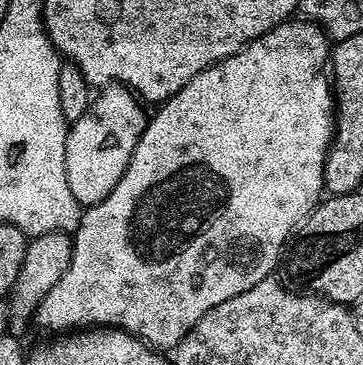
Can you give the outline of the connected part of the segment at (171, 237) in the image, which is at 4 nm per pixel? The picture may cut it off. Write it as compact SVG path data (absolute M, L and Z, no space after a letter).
M303 17L289 18L287 21L278 24L274 29L270 29L262 37L250 41L238 53L202 69L202 73L194 76L186 86L178 89L178 93L174 93L170 98L164 100L153 111L156 112L153 115L151 112L142 137L138 137L138 145L134 145L134 153L130 157L130 165L126 165L126 173L122 173L122 181L118 181L118 185L114 185L112 192L101 203L94 203L83 208L78 229L71 236L72 260L69 261L69 267L62 274L61 280L46 293L45 299L41 301L34 314L34 323L37 323L40 327L45 327L48 331L56 331L52 333L72 333L77 329L91 328L93 325L97 327L119 327L121 331L137 335L149 347L175 349L182 341L182 337L186 337L186 333L190 333L190 329L194 329L194 325L198 325L198 321L202 321L202 317L207 311L214 309L214 305L222 305L222 301L230 301L230 297L238 297L238 293L246 293L246 289L254 289L254 285L258 285L258 281L269 278L275 272L272 271L275 267L277 270L282 259L285 243L291 239L293 231L304 222L307 215L315 209L317 203L321 202L322 192L324 191L324 162L328 156L328 146L332 143L332 132L334 130L334 84L330 78L330 36L316 23Z

